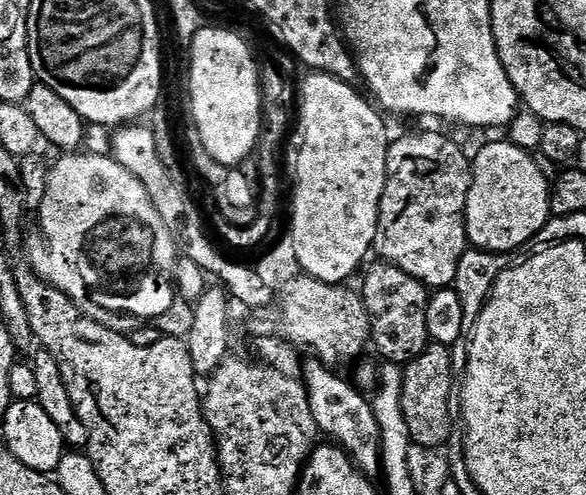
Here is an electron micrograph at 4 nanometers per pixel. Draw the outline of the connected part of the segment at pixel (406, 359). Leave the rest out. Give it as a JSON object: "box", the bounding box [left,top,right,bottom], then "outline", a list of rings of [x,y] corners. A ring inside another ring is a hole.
{"box":[359,262,430,366],"outline":[[[377,262],[359,285],[359,291],[369,312],[369,331],[375,337],[375,344],[377,340],[377,352],[382,356],[380,359],[404,366],[419,358],[430,343],[427,330],[430,289],[402,268],[388,262]]]}

